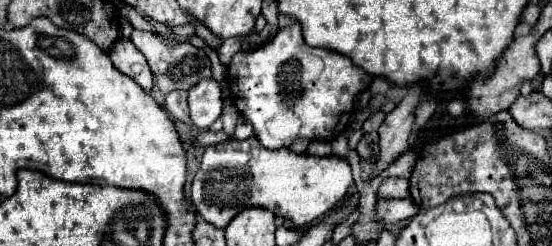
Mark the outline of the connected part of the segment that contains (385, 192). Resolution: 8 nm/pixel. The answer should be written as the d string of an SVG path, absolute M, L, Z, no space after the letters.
M388 177L382 181L378 187L378 199L402 199L408 197L408 179L398 179L398 177Z

